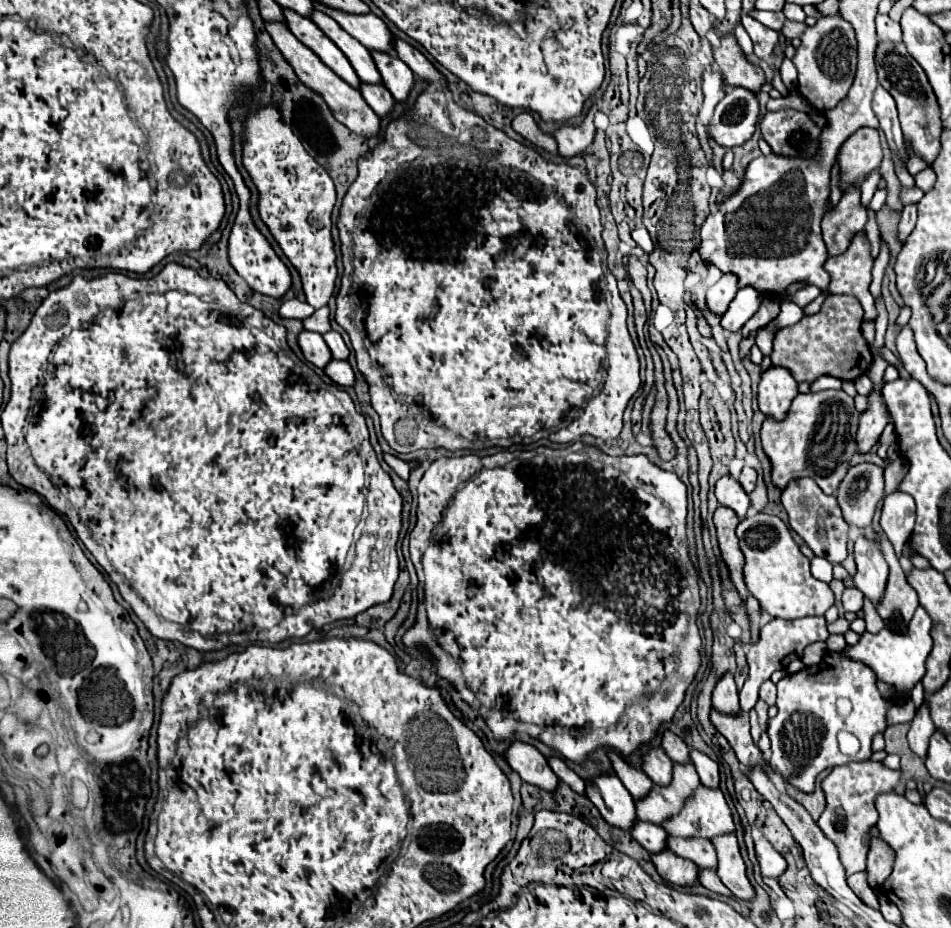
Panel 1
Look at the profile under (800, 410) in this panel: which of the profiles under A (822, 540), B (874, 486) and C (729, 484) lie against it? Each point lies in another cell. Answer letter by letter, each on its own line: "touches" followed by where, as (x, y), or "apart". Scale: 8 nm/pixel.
A: touches (813, 480)
B: touches (842, 480)
C: apart

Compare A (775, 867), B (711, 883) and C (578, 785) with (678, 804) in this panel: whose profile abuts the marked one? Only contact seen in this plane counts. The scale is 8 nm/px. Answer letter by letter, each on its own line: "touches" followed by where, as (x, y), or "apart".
A: apart
B: apart
C: apart

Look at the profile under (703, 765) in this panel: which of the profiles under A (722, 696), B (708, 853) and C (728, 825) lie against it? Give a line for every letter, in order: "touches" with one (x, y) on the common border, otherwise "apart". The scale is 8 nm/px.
A: apart
B: apart
C: touches (710, 788)

